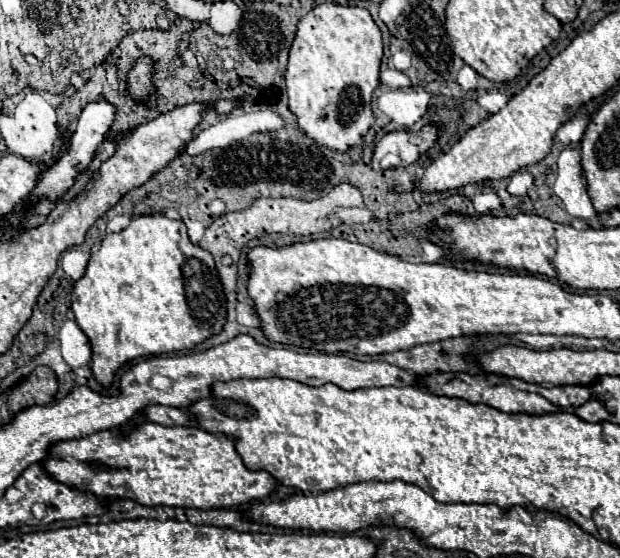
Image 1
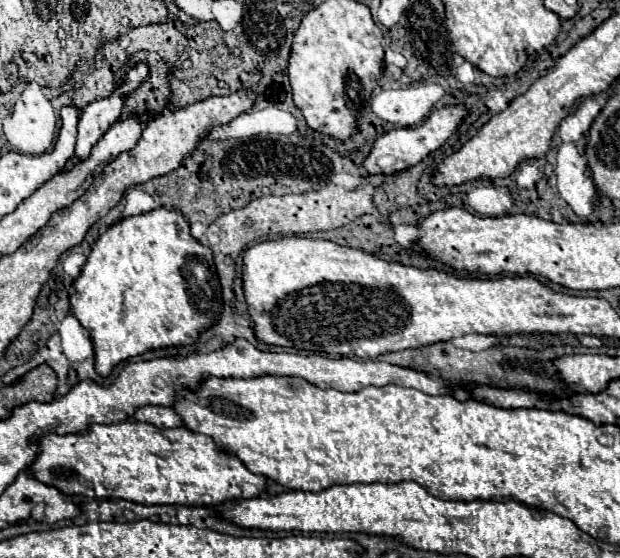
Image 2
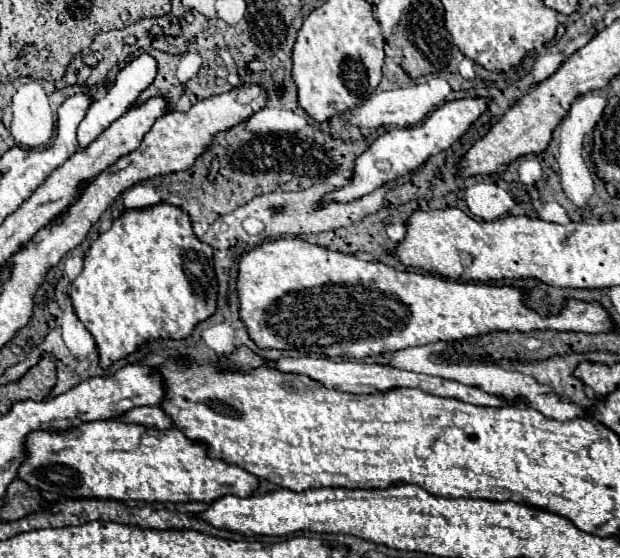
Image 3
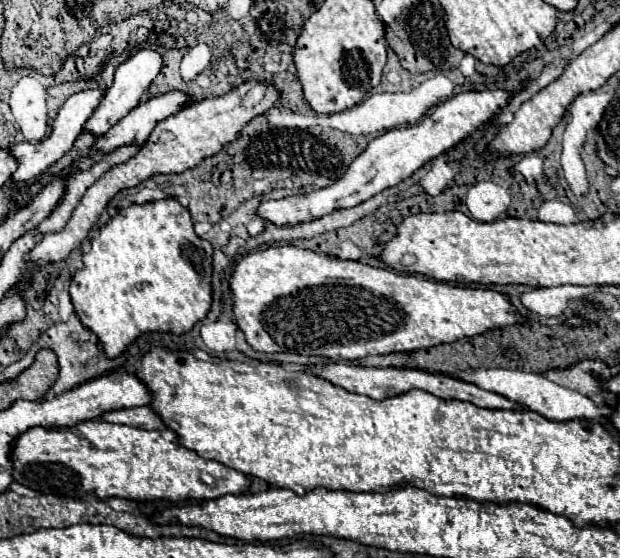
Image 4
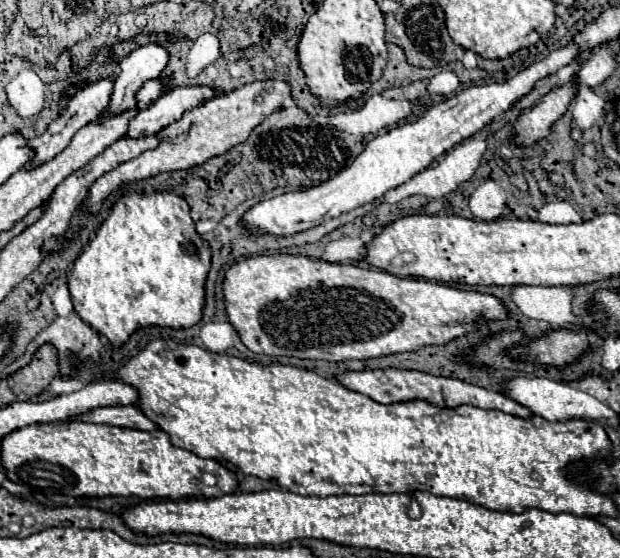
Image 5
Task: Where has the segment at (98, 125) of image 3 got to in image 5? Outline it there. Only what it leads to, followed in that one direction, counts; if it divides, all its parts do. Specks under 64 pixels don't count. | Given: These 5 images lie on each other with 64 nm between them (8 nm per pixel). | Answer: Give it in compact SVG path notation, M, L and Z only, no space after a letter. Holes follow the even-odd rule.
M144 44L132 50L118 66L120 74L114 80L114 94L110 100L110 112L122 112L132 108L138 88L152 78L158 78L170 60L170 52L164 44Z

